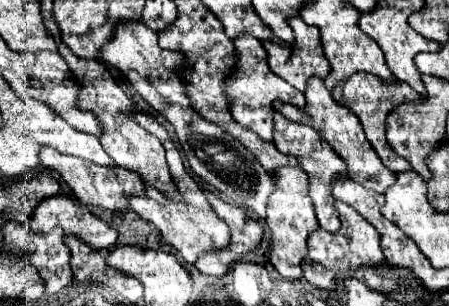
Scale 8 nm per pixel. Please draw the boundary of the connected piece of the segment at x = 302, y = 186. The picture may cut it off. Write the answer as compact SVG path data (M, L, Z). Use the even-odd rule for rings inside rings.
M301 166L297 168L279 168L273 172L275 192L267 204L267 224L271 228L271 264L283 278L299 280L303 276L303 262L307 258L307 238L311 232L319 230L315 218L313 200L309 196L309 178Z

